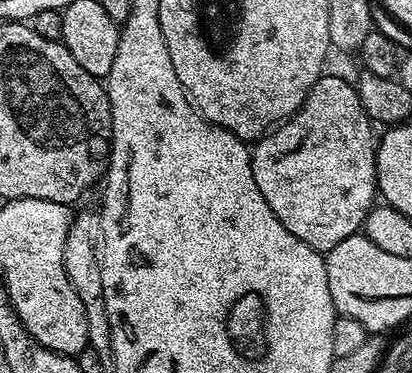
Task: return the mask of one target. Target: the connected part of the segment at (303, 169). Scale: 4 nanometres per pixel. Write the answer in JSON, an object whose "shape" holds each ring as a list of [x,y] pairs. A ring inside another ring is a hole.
{"shape":[[[325,73],[310,89],[306,101],[293,113],[292,118],[269,131],[251,148],[254,181],[258,181],[258,189],[262,189],[262,197],[266,197],[266,205],[274,209],[274,217],[278,217],[278,221],[282,221],[282,225],[286,225],[286,229],[290,229],[290,233],[298,237],[298,241],[306,241],[306,245],[310,245],[315,251],[327,253],[330,249],[334,249],[334,245],[338,245],[338,241],[346,241],[346,237],[357,234],[363,228],[364,218],[372,212],[377,202],[376,145],[378,139],[375,134],[372,136],[372,130],[374,130],[374,124],[369,119],[366,109],[362,109],[362,101],[358,97],[355,86],[351,82],[347,83],[340,75]]]}

